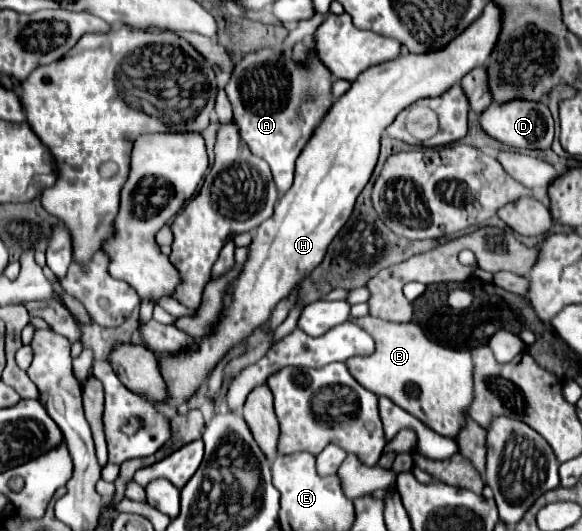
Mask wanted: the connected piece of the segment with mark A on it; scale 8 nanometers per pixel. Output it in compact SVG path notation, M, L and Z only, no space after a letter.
M310 39L306 47L306 61L294 61L292 51L280 49L248 53L234 65L236 69L232 69L226 85L238 133L250 151L270 165L278 195L284 195L290 189L294 161L332 107L332 73L318 59L316 41Z

